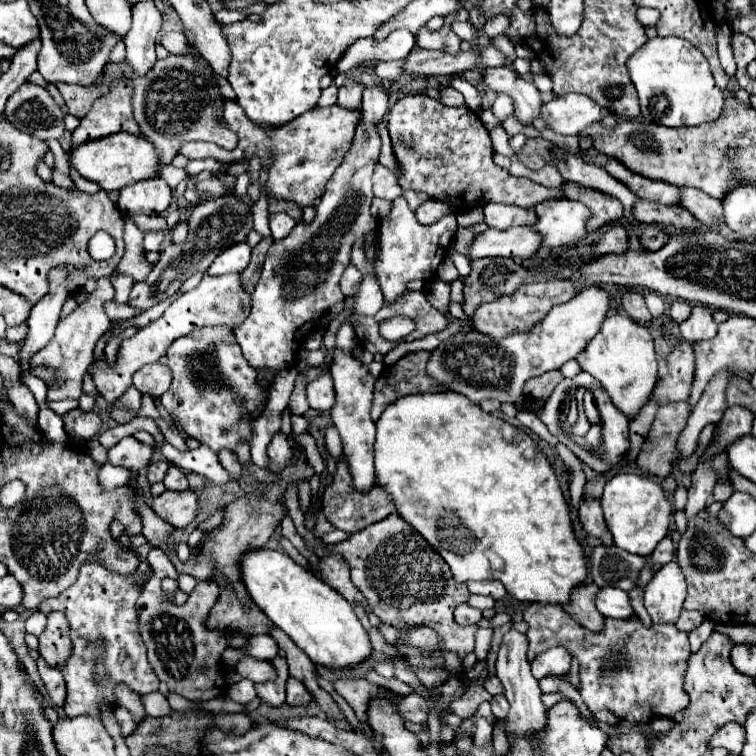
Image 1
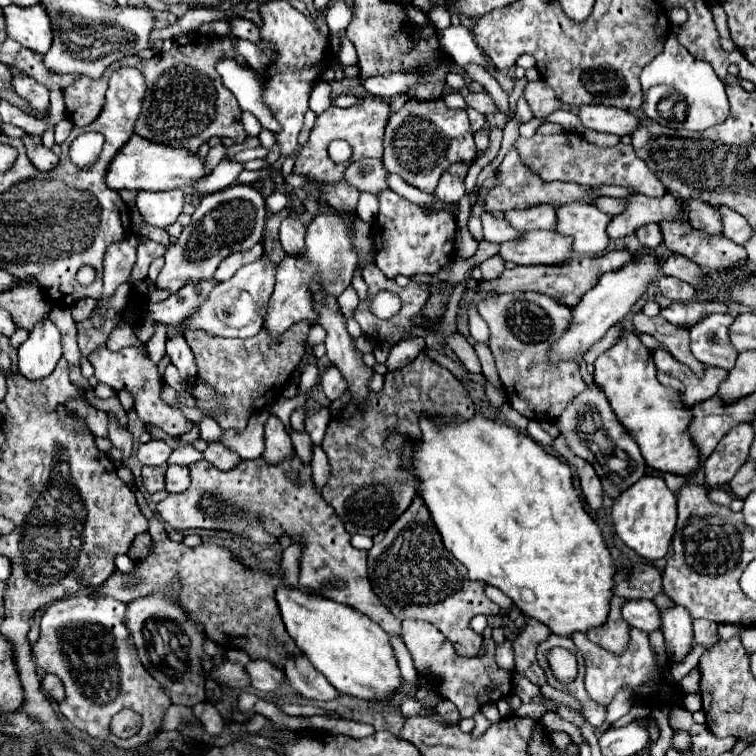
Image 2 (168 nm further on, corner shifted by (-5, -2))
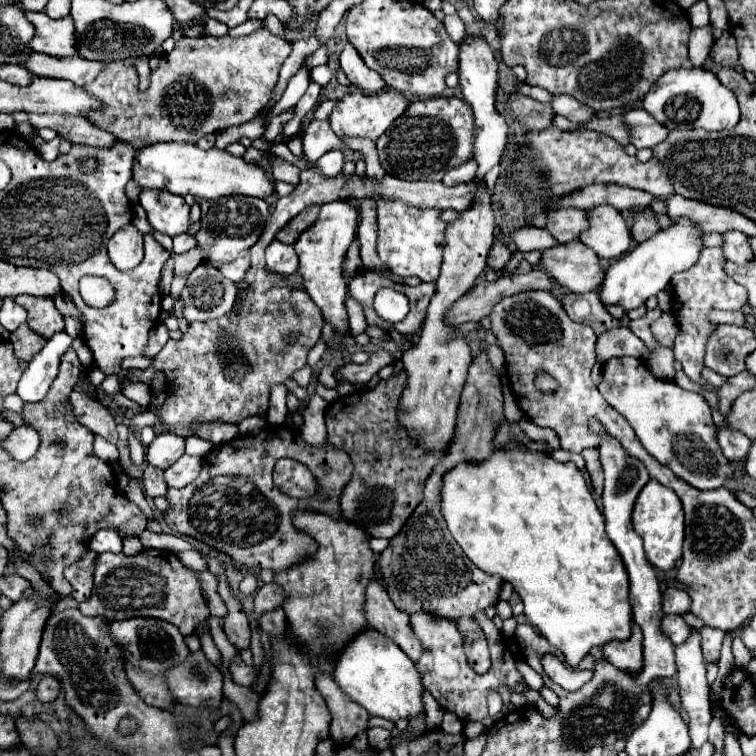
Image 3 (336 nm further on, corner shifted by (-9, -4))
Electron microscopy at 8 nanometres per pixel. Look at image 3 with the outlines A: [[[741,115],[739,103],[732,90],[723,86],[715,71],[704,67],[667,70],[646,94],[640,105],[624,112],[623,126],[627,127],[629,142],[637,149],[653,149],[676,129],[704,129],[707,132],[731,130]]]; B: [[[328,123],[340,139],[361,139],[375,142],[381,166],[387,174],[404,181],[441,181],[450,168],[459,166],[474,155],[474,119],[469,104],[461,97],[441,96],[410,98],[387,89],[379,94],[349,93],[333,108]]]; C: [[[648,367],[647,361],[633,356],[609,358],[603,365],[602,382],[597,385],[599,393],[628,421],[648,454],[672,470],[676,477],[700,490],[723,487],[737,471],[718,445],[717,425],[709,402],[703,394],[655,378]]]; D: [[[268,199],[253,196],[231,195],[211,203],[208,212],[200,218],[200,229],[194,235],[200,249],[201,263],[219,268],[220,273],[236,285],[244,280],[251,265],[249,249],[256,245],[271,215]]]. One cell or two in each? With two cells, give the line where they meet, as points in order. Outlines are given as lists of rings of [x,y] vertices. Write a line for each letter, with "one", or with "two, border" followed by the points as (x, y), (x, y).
A: two, border (639, 105), (654, 118), (668, 131)
B: two, border (411, 100), (405, 110), (377, 138), (376, 142)
C: one
D: two, border (248, 250), (243, 250), (233, 260), (218, 267)

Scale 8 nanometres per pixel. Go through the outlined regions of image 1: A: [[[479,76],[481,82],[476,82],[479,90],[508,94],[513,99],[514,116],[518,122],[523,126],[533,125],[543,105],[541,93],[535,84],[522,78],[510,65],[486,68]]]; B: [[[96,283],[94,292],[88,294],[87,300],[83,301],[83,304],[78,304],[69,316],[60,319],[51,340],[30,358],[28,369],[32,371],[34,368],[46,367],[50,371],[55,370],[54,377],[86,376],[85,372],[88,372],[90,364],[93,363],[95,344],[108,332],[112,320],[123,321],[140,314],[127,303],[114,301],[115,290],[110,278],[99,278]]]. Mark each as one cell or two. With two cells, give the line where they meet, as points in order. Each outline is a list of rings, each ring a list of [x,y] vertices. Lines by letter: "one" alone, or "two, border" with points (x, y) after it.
A: one
B: two, border (113, 299), (111, 298), (102, 304), (102, 310), (111, 320)

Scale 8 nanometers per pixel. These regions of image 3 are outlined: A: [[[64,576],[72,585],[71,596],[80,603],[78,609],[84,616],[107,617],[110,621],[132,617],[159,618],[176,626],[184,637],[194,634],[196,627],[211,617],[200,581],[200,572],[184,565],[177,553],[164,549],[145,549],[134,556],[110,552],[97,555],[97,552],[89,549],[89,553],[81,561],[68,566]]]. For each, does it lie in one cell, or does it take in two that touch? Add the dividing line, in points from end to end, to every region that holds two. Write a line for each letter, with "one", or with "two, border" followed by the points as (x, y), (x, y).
A: two, border (97, 555), (92, 561), (93, 585), (91, 592), (80, 603)

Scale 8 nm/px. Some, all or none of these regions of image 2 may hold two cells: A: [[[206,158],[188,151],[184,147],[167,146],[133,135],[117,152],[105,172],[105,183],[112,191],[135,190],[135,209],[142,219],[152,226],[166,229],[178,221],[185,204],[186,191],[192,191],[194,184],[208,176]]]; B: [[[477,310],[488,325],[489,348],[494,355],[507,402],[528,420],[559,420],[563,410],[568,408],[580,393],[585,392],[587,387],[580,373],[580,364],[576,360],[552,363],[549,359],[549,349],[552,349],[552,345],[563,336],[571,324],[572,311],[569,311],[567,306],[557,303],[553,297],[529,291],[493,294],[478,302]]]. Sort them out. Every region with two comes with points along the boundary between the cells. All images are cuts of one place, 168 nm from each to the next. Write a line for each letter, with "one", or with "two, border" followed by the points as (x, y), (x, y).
A: two, border (186, 190), (173, 188), (137, 191)
B: one

